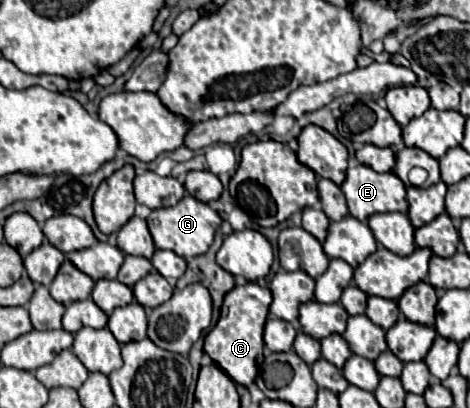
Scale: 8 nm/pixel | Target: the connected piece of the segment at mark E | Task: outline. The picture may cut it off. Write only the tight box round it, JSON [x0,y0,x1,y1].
[342,164,408,222]

